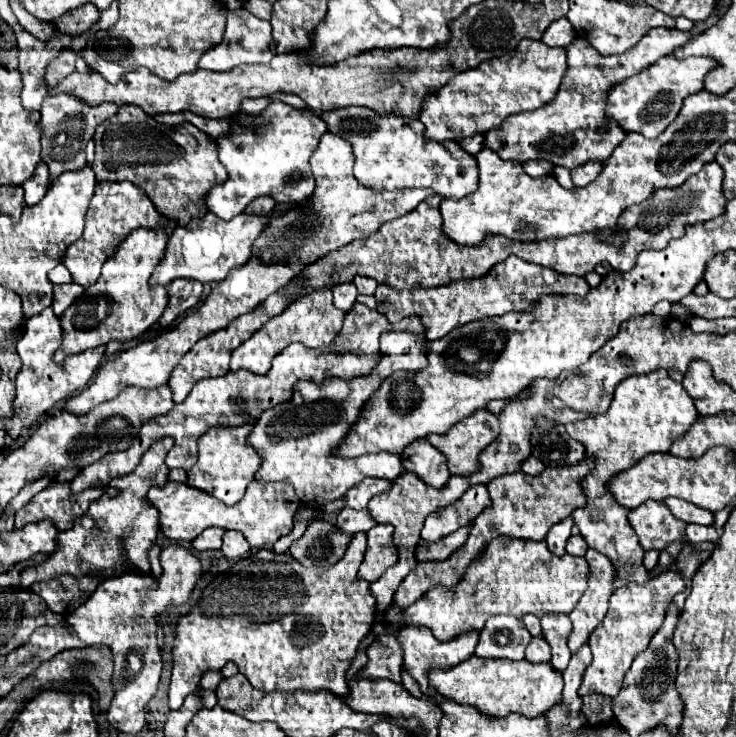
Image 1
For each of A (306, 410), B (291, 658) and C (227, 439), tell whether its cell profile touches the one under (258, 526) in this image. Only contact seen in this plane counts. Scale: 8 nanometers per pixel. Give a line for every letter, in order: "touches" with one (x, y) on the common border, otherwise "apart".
A: touches (282, 482)
B: touches (263, 547)
C: touches (217, 498)

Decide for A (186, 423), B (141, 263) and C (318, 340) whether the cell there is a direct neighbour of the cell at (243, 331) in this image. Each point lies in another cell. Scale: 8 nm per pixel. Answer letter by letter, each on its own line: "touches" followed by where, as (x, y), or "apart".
A: touches (197, 382)
B: apart
C: touches (252, 335)

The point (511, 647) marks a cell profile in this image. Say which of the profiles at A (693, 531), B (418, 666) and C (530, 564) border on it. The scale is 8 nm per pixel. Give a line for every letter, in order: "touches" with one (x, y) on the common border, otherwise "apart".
A: apart
B: touches (477, 643)
C: touches (500, 614)

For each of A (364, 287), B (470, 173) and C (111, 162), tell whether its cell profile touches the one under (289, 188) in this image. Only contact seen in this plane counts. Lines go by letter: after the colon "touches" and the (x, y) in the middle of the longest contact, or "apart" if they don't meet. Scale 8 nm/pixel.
A: apart
B: touches (323, 121)
C: touches (208, 191)

